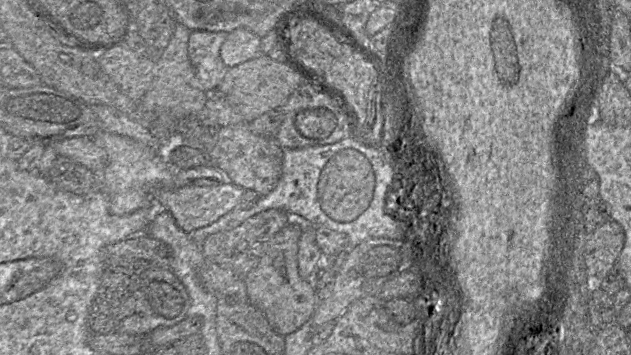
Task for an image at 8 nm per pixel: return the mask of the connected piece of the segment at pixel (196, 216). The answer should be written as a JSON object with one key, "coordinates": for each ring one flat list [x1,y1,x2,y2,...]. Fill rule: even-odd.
{"coordinates":[[230,182,208,186,157,188,154,192,154,204,161,210,169,212,182,230,190,233,208,226,237,207,244,190]]}

